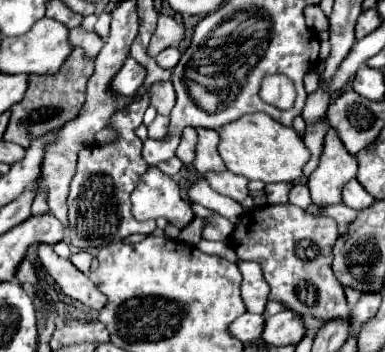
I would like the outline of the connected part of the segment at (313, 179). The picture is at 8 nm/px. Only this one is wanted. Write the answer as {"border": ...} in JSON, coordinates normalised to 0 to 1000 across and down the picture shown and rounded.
{"border":[[[860,364],[844,386],[844,426],[818,494],[803,500],[797,528],[808,540],[813,580],[881,580],[891,528],[927,494],[927,443],[912,443],[875,369]]]}

